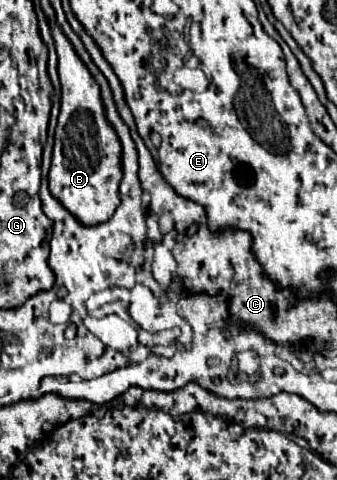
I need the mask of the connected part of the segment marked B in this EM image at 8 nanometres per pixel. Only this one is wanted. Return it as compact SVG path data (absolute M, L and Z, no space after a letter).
M51 20L49 24L57 48L57 70L61 80L61 112L55 130L49 190L83 226L97 226L107 222L119 206L119 182L123 176L121 142L105 118L97 82L75 54L71 42L57 22Z

